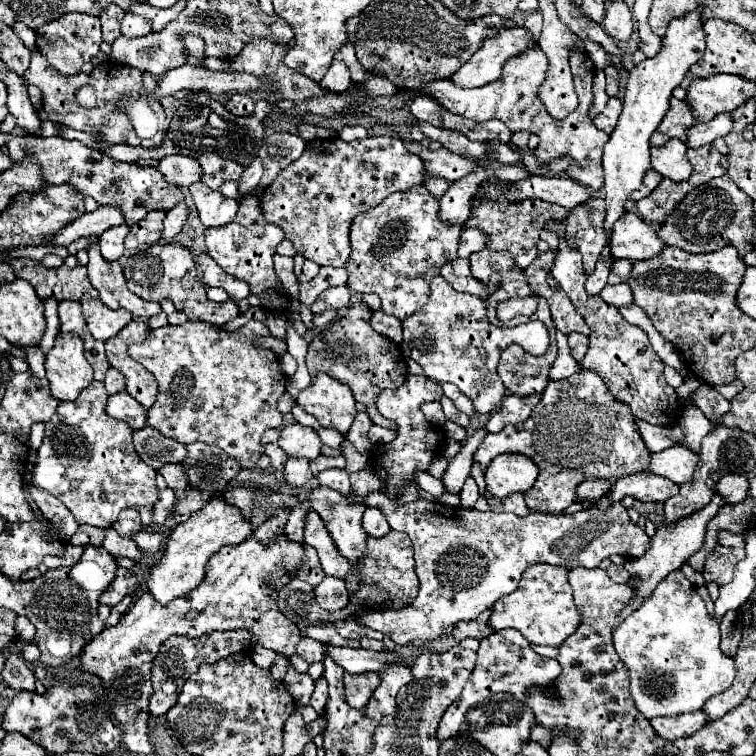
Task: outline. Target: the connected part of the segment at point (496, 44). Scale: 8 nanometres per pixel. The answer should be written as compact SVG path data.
M501 28L495 38L487 38L483 46L461 66L457 72L449 76L449 80L463 88L477 88L485 86L501 76L503 64L529 50L533 46L531 34L523 28Z

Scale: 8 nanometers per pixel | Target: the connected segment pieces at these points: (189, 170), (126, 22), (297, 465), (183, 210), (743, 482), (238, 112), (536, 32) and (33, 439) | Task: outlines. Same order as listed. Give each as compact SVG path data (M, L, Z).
M165 156L159 164L163 178L173 186L189 186L201 180L201 166L195 158L189 156Z
M125 14L125 18L121 20L121 34L126 38L143 37L150 32L152 32L151 24L147 20L143 20L141 16Z
M289 456L285 462L285 482L291 488L301 488L303 484L307 484L311 478L311 470L309 470L309 460L305 458L297 458L297 456Z
M181 202L173 210L169 210L167 216L165 216L165 230L163 230L163 238L161 240L163 242L171 242L173 236L181 232L187 216L189 216L189 208L187 208L185 202Z
M729 474L725 478L721 478L715 486L715 494L719 494L721 498L725 498L727 504L737 504L747 496L749 490L749 482L745 476L739 474Z
M231 94L225 102L227 110L235 116L251 116L253 108L255 108L255 100L247 94Z
M539 12L529 14L529 16L525 18L523 26L525 26L531 34L533 34L533 40L535 40L535 42L539 42L539 36L541 36L541 26L543 26L543 18L541 18L541 14L539 14Z
M35 424L31 428L31 434L29 434L29 446L31 446L31 450L37 450L41 446L43 432L45 432L45 424Z

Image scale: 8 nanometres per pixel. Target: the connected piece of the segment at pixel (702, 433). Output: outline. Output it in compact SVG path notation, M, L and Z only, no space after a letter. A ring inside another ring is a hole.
M687 406L679 416L679 426L681 430L685 430L685 440L681 442L681 446L699 454L701 440L709 434L709 430L713 430L713 424L703 416L699 408Z

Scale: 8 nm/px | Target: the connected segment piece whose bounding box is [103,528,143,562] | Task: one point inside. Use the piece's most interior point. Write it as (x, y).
(118, 546)

